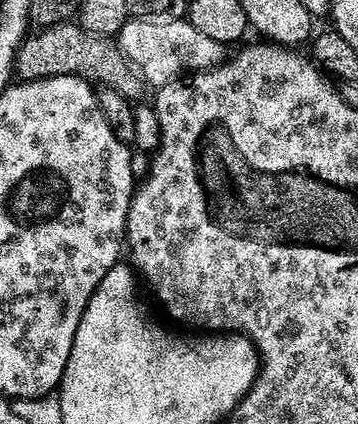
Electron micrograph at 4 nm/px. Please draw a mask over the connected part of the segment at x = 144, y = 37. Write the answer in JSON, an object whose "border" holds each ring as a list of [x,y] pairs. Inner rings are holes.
{"border":[[[131,19],[118,34],[116,41],[123,57],[137,70],[142,81],[147,86],[154,85],[153,87],[173,85],[191,71],[211,69],[224,57],[223,46],[196,31],[196,27],[190,25],[189,20],[176,23],[148,23]]]}

